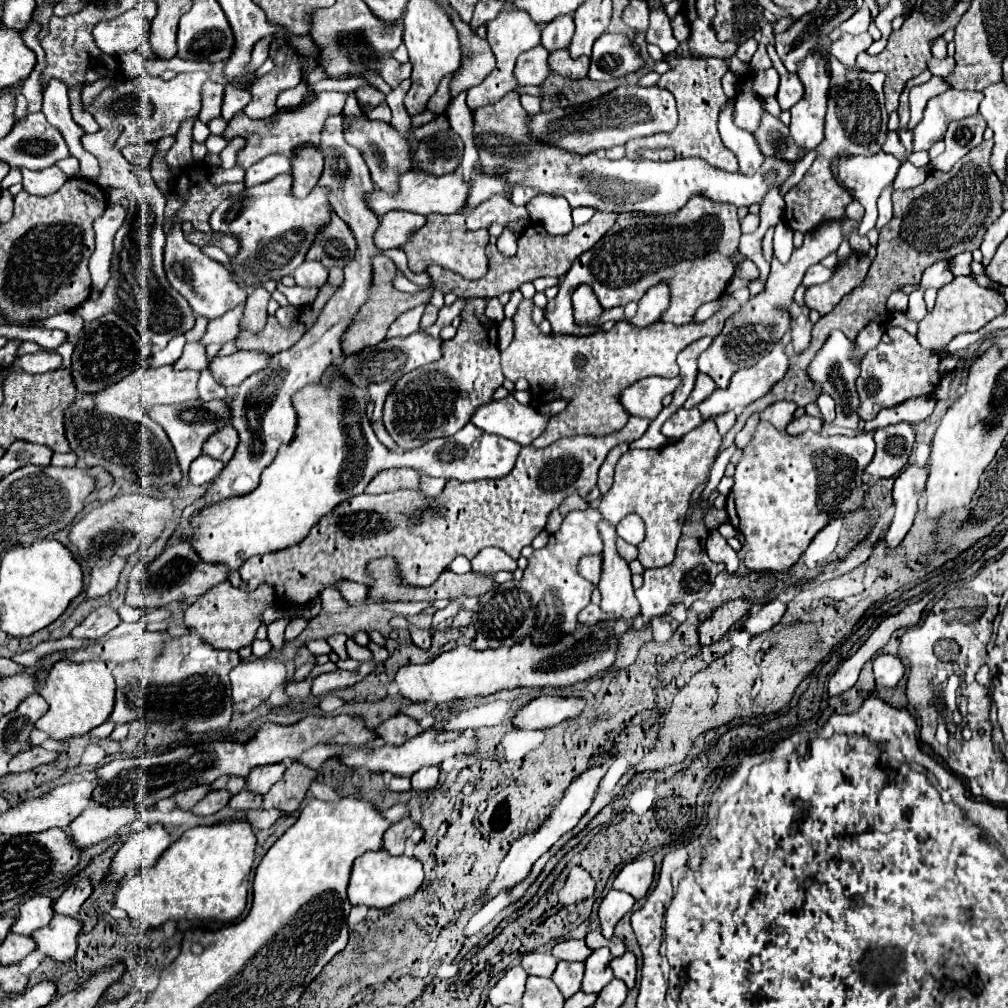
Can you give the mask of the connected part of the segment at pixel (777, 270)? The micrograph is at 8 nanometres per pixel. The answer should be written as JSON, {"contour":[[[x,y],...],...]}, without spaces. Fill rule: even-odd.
{"contour":[[[830,221],[814,229],[812,233],[806,233],[804,245],[800,249],[792,251],[792,257],[788,263],[780,263],[776,257],[772,257],[772,269],[766,281],[764,291],[760,291],[756,297],[750,297],[738,313],[734,313],[722,333],[712,341],[712,345],[700,353],[698,357],[698,367],[702,373],[710,375],[712,381],[724,389],[730,381],[730,377],[742,369],[742,367],[752,367],[764,357],[764,353],[772,351],[772,345],[784,337],[784,333],[790,327],[790,315],[786,307],[792,303],[796,287],[802,283],[802,277],[806,269],[814,263],[820,263],[828,253],[836,251],[838,245],[842,243],[842,231],[840,231],[840,221]]]}

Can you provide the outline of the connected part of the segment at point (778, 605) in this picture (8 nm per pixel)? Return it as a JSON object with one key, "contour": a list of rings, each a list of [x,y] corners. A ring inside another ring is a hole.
{"contour":[[[778,599],[772,601],[772,603],[766,603],[760,611],[746,617],[746,621],[742,623],[742,629],[748,631],[750,635],[764,633],[764,631],[772,629],[782,619],[784,611],[786,611],[786,603],[782,603]]]}

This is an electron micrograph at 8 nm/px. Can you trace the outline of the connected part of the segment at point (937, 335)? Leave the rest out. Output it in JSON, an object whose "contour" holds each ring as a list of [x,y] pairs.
{"contour":[[[954,277],[952,283],[944,285],[938,291],[934,309],[918,323],[918,343],[929,350],[945,349],[954,335],[958,335],[958,333],[974,333],[980,327],[984,327],[988,321],[992,321],[994,317],[1002,315],[1004,311],[1006,311],[1006,301],[1004,301],[1004,297],[996,289],[984,289],[984,287],[976,285],[970,277]]]}

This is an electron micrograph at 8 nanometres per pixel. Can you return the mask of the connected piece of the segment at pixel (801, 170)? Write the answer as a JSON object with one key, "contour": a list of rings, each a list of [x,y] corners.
{"contour":[[[811,150],[803,156],[795,165],[792,175],[786,180],[786,182],[780,188],[780,194],[784,195],[794,186],[796,186],[803,179],[805,172],[811,167],[814,159],[816,159],[816,150]]]}

